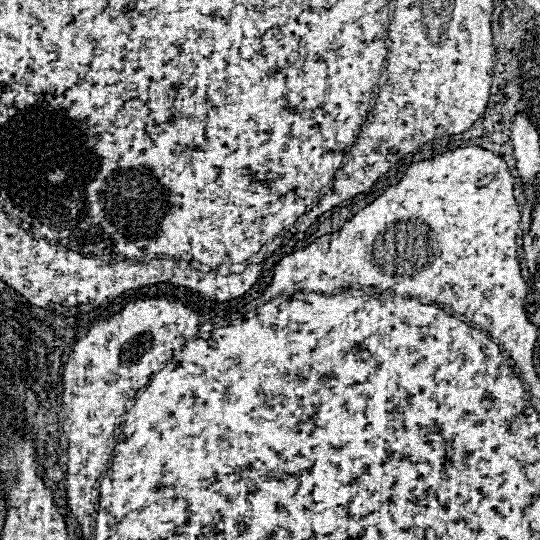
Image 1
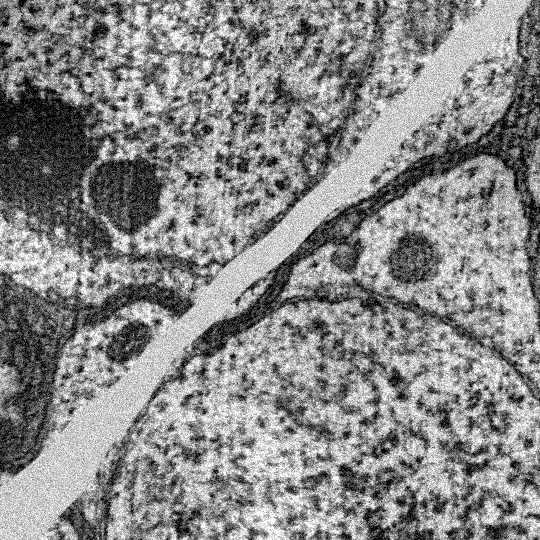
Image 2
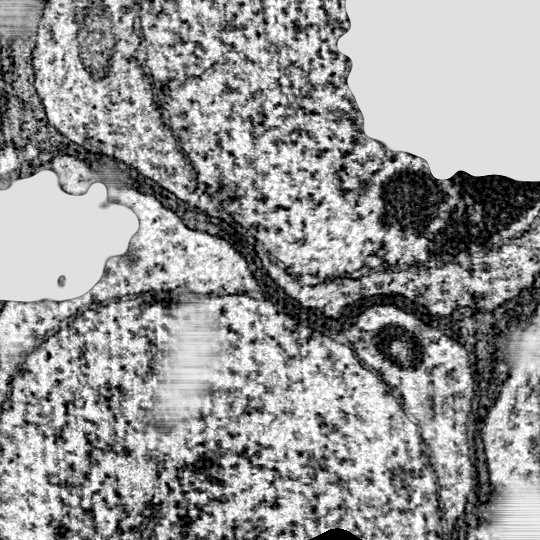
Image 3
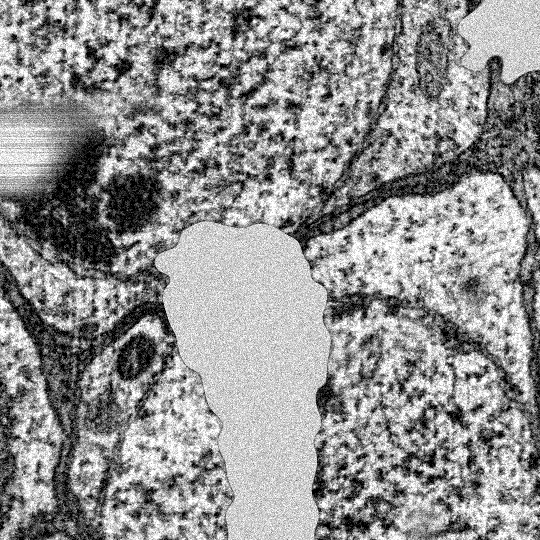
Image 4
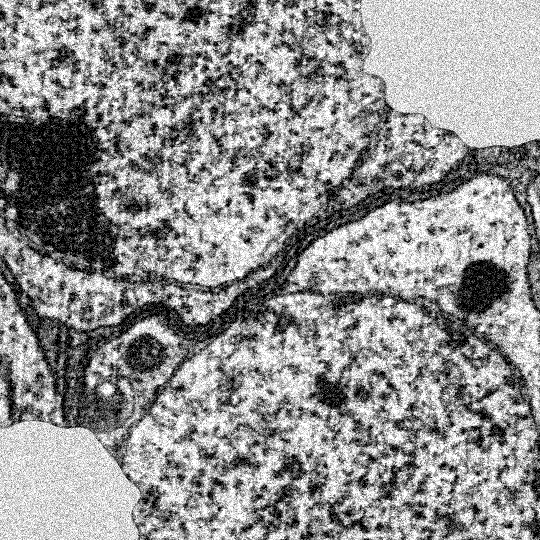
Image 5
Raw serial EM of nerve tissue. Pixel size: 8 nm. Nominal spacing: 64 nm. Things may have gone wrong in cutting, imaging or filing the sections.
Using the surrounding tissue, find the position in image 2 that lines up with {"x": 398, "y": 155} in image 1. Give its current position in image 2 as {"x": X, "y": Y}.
{"x": 405, "y": 160}

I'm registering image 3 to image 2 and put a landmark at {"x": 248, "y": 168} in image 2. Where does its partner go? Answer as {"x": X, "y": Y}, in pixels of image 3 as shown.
{"x": 284, "y": 183}

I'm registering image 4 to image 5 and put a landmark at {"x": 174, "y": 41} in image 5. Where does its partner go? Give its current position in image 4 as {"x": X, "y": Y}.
{"x": 170, "y": 40}

